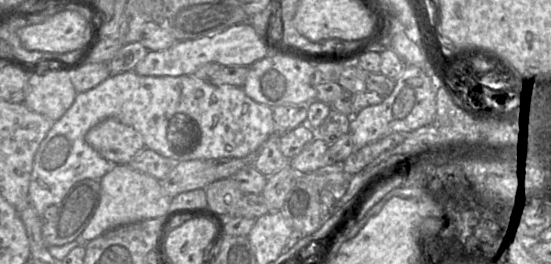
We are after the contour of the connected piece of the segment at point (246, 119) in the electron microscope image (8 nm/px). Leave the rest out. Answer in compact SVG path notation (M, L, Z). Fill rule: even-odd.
M133 70L110 75L94 88L77 93L71 107L60 119L53 122L34 157L29 184L29 201L43 218L45 209L52 204L60 203L75 183L87 178L100 180L116 165L103 158L85 140L85 135L92 127L108 118L114 118L133 127L142 135L146 148L181 162L243 158L257 151L269 136L278 133L272 111L272 107L251 99L242 86L213 85L209 81L194 77L194 75L140 76Z

